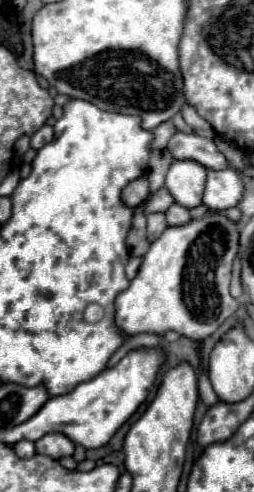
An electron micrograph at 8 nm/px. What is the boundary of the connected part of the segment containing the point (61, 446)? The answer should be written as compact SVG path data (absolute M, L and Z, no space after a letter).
M52 432L52 434L46 434L46 436L38 438L34 442L34 446L36 446L38 454L46 454L50 458L72 456L74 454L74 442L60 432Z

